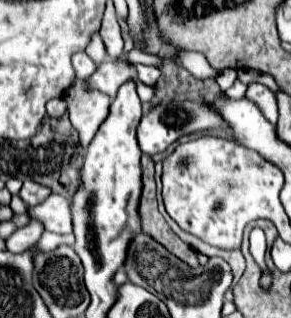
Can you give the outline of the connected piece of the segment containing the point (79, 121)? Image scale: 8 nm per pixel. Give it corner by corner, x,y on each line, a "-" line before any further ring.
75,80
69,86
65,100
71,124
79,134
79,142
83,148
87,148
87,144
91,144
93,140
93,134
97,134
97,128
109,114
111,100
97,90
87,90
83,80

